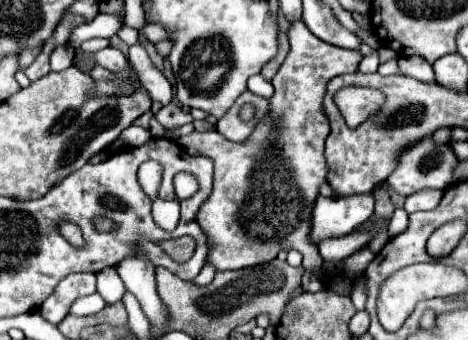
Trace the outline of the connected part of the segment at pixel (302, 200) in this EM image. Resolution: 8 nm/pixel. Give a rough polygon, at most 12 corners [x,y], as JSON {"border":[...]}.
{"border":[[289,25],[271,113],[245,143],[179,137],[215,163],[197,221],[217,271],[309,241],[327,177],[327,83],[363,55]]}

